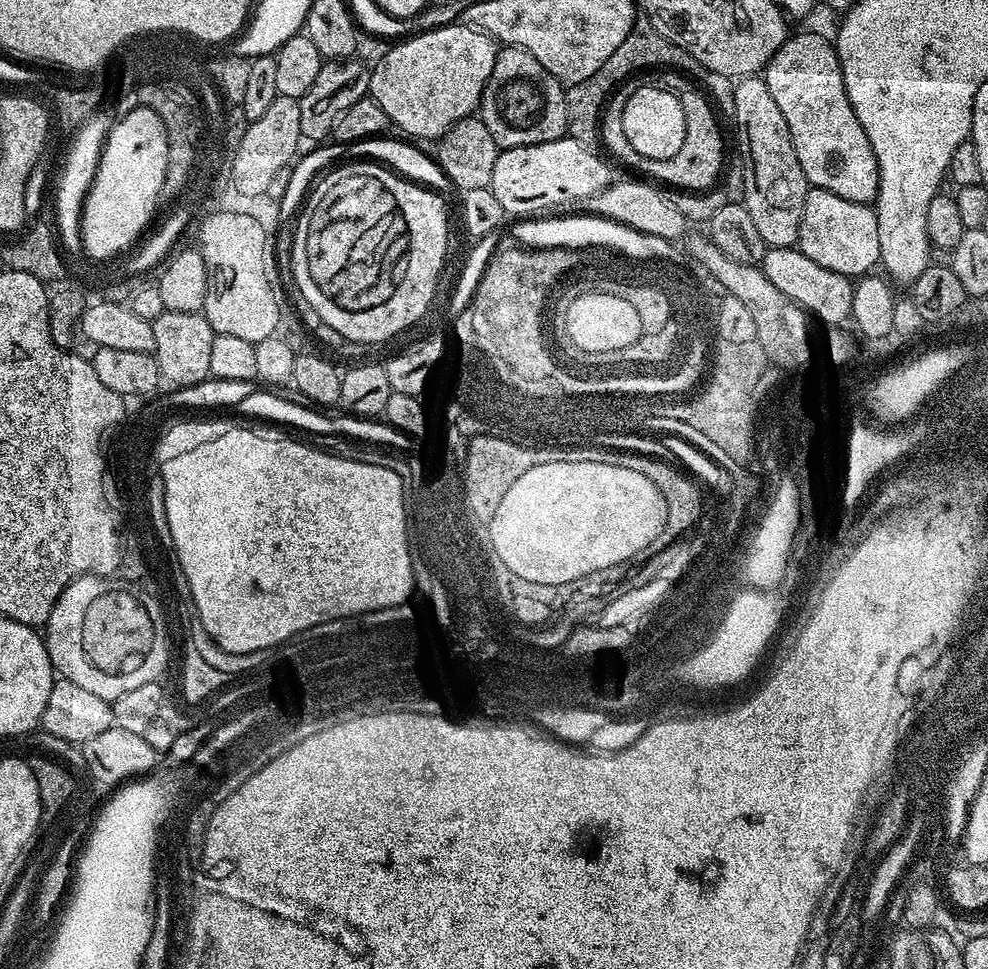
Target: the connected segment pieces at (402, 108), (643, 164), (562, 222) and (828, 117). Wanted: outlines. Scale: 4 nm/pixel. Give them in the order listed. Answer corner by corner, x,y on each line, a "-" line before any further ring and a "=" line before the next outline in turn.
463,22
421,31
417,35
394,45
377,62
376,69
368,76
368,92
371,99
376,100
378,106
382,106
389,121
405,132
405,137
421,136
422,139
432,142
449,132
459,120
464,120
479,109
480,95
494,70
498,44
487,32
479,28
469,28
=
688,91
682,96
682,99
684,101
684,117
686,118
686,138
682,138
682,150
678,150
678,154
674,154
674,158
655,160
638,154
638,150
634,150
634,146
630,146
630,142
622,130
622,120
616,120
616,104
606,104
603,109
599,139
602,144
604,140
605,146
622,163
629,164
636,171
633,173
644,178
651,178
661,185
673,184
672,188
676,190
703,193
705,190
711,189
711,184
715,180
717,183
725,171
726,153
724,154
724,136
720,133
721,121
718,119
713,101
703,91
=
588,212
576,214
574,216
556,216
560,214
552,214
549,216
535,216
524,218
515,221
515,224
510,232
511,237
516,243
526,245
528,248
538,249
552,249
552,248
568,248
568,249
582,249
582,248
604,248
611,252
618,253
621,257
628,256
634,260
650,260
650,262
659,261
662,255
670,254
670,256
677,256
680,254
679,249
666,239
658,238
656,235
646,235
645,232
636,231
632,227
625,224
614,222
612,219
606,219
604,216
598,216
=
816,32
789,35
788,41
774,54
774,58
770,58
762,75
766,86
770,86
774,102
778,102
778,107
782,109
786,126
790,126
794,154
798,154
798,162
802,162
809,185
830,190
830,194
838,194
838,198
846,198
846,202
871,205
880,189
880,171
870,138
866,138
866,130
862,130
862,122
858,122
854,106
850,106
835,43

